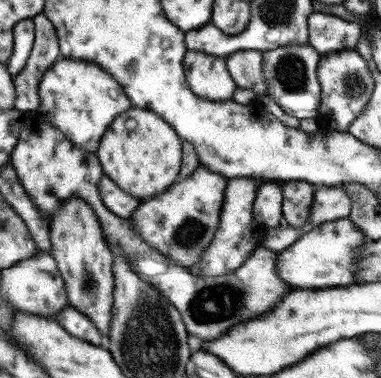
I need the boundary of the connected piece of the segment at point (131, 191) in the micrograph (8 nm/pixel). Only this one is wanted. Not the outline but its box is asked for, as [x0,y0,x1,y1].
[94,107,181,201]

